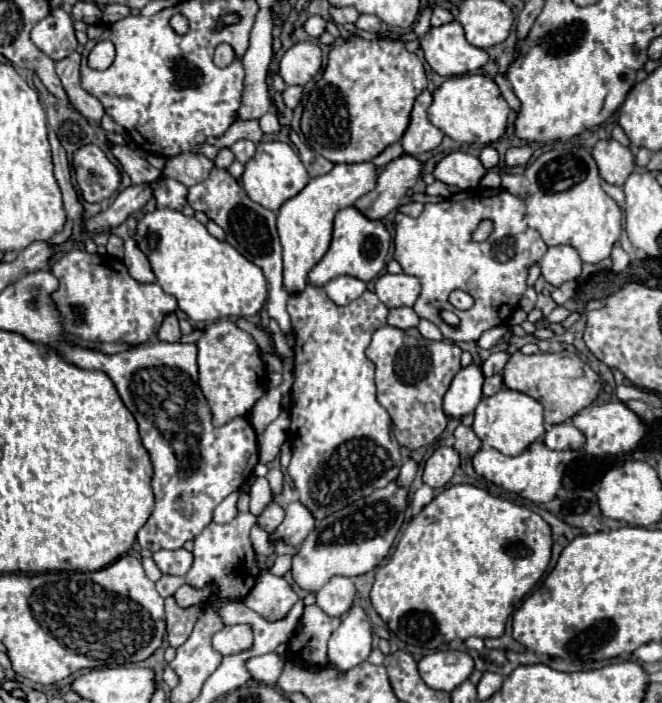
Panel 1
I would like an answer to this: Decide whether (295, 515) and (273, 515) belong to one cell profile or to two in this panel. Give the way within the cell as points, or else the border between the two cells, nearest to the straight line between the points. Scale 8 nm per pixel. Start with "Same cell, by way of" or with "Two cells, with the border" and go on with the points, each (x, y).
Two cells, with the border (272, 535), (278, 529), (278, 526), (280, 526), (280, 524), (284, 521), (285, 510)

